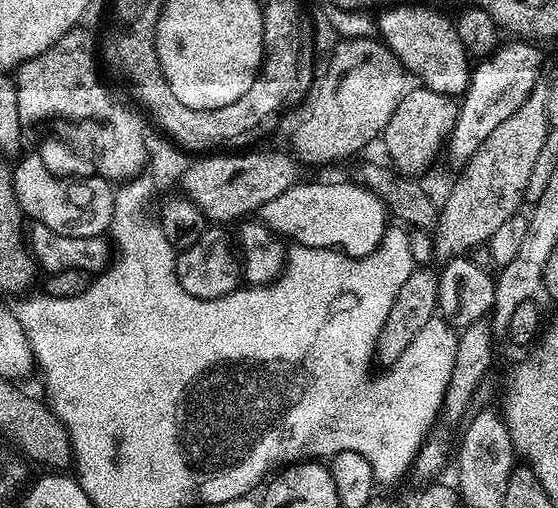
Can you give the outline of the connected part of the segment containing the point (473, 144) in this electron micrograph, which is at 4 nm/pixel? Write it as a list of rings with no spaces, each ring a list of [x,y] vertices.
[[[513,40],[510,46],[504,46],[472,67],[469,86],[459,102],[455,128],[447,139],[449,154],[458,164],[468,162],[483,140],[487,140],[487,136],[491,136],[491,132],[495,132],[495,128],[499,128],[499,124],[511,116],[511,112],[518,110],[529,93],[542,81],[541,50],[537,47],[540,45],[529,40]]]

